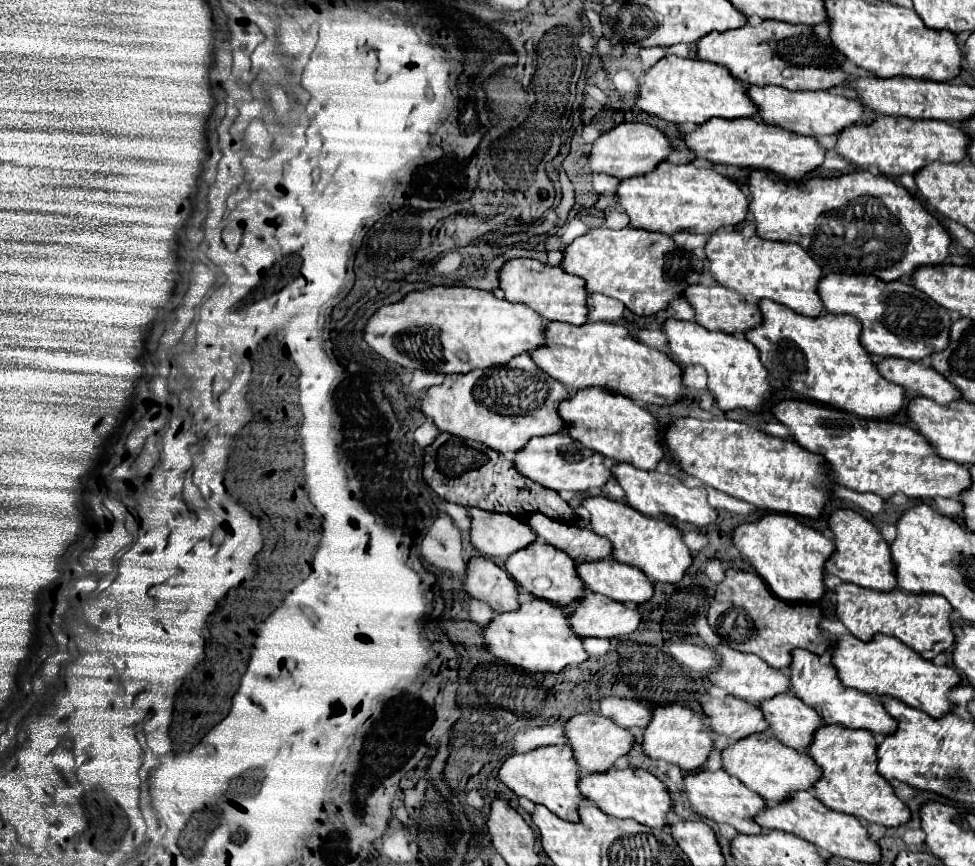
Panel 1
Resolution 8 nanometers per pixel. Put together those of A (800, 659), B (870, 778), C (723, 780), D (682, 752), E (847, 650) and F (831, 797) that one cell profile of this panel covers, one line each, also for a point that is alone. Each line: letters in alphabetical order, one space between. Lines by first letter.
A
B F
C
D
E

